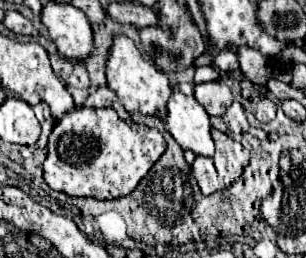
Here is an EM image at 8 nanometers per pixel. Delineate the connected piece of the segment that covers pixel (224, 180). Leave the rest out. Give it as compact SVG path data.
M212 128L212 140L216 144L216 154L196 156L192 164L192 176L196 178L202 194L206 196L232 184L250 160L248 150L244 150L242 144L234 142L224 132Z

